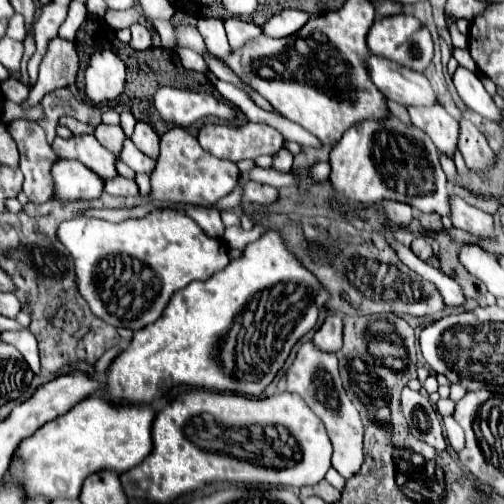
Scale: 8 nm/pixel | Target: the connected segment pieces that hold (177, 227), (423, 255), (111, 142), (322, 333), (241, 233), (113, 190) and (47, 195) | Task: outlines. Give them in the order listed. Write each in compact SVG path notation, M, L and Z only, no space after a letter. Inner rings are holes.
M162 209L154 211L142 219L126 219L122 223L108 223L102 219L74 217L64 221L56 231L60 243L70 251L74 259L74 273L80 295L86 299L94 315L104 319L114 327L128 327L132 331L144 329L154 323L164 307L168 305L172 293L184 289L188 283L200 279L206 281L216 271L224 269L228 259L228 247L222 239L208 237L184 211Z
M416 235L414 243L412 243L412 251L422 259L422 261L430 261L434 257L434 251L428 243L428 239L424 235Z
M100 123L96 129L94 129L94 137L100 141L100 145L104 145L108 151L112 151L114 155L120 153L122 149L122 141L124 141L124 131L120 125L104 125Z
M330 315L312 339L314 347L326 353L336 353L342 347L342 315Z
M254 225L250 231L244 231L242 227L226 227L224 231L224 241L226 245L234 249L244 249L250 241L256 241L262 235L262 227Z
M114 177L110 181L106 181L106 193L114 195L114 197L130 197L130 195L138 195L138 185L134 179L124 179L124 177Z
M12 121L10 135L20 151L20 171L24 173L24 193L32 203L46 203L54 197L50 167L58 161L48 145L42 127L34 121Z

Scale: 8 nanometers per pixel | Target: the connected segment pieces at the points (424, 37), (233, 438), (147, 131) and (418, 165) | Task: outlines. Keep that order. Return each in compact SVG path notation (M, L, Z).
M390 15L390 17L380 17L374 21L374 25L370 27L368 35L366 35L366 45L368 49L384 59L396 61L408 69L414 71L424 71L434 55L434 47L432 47L432 37L430 31L416 19L410 15Z
M218 391L182 393L158 411L152 439L154 451L120 479L128 497L156 503L170 503L218 479L288 487L314 485L324 479L332 455L322 421L294 393L264 399Z
M136 123L134 127L134 133L130 137L134 141L134 145L144 153L144 155L150 155L152 159L158 157L158 143L160 143L160 137L156 135L156 131L146 125L146 123Z
M388 115L380 121L356 123L342 135L330 151L330 181L336 195L346 199L350 205L374 205L392 199L408 203L424 213L436 211L450 217L450 189L438 157L438 149L424 131Z

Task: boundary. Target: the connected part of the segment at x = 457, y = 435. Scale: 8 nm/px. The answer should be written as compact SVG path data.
M444 417L444 429L446 429L446 435L448 435L452 449L460 451L464 447L464 431L458 425L458 421L454 421L452 417Z

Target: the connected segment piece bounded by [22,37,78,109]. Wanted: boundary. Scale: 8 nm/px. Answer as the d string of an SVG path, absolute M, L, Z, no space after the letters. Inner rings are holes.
M60 37L50 39L48 49L40 63L38 81L30 89L30 95L22 103L22 109L30 109L38 105L40 99L52 89L74 85L76 73L78 73L78 53L74 41L66 41Z

